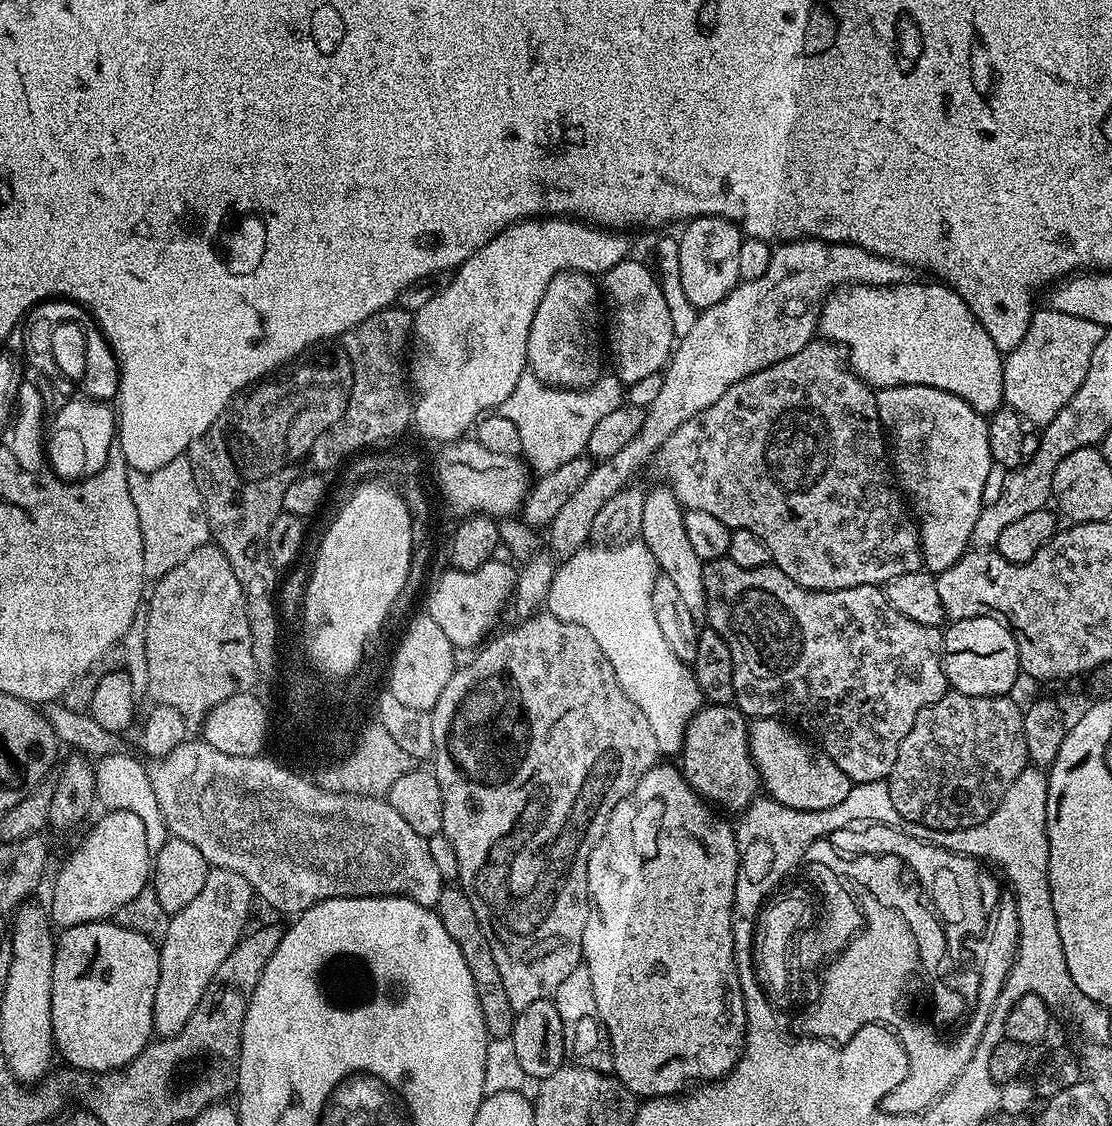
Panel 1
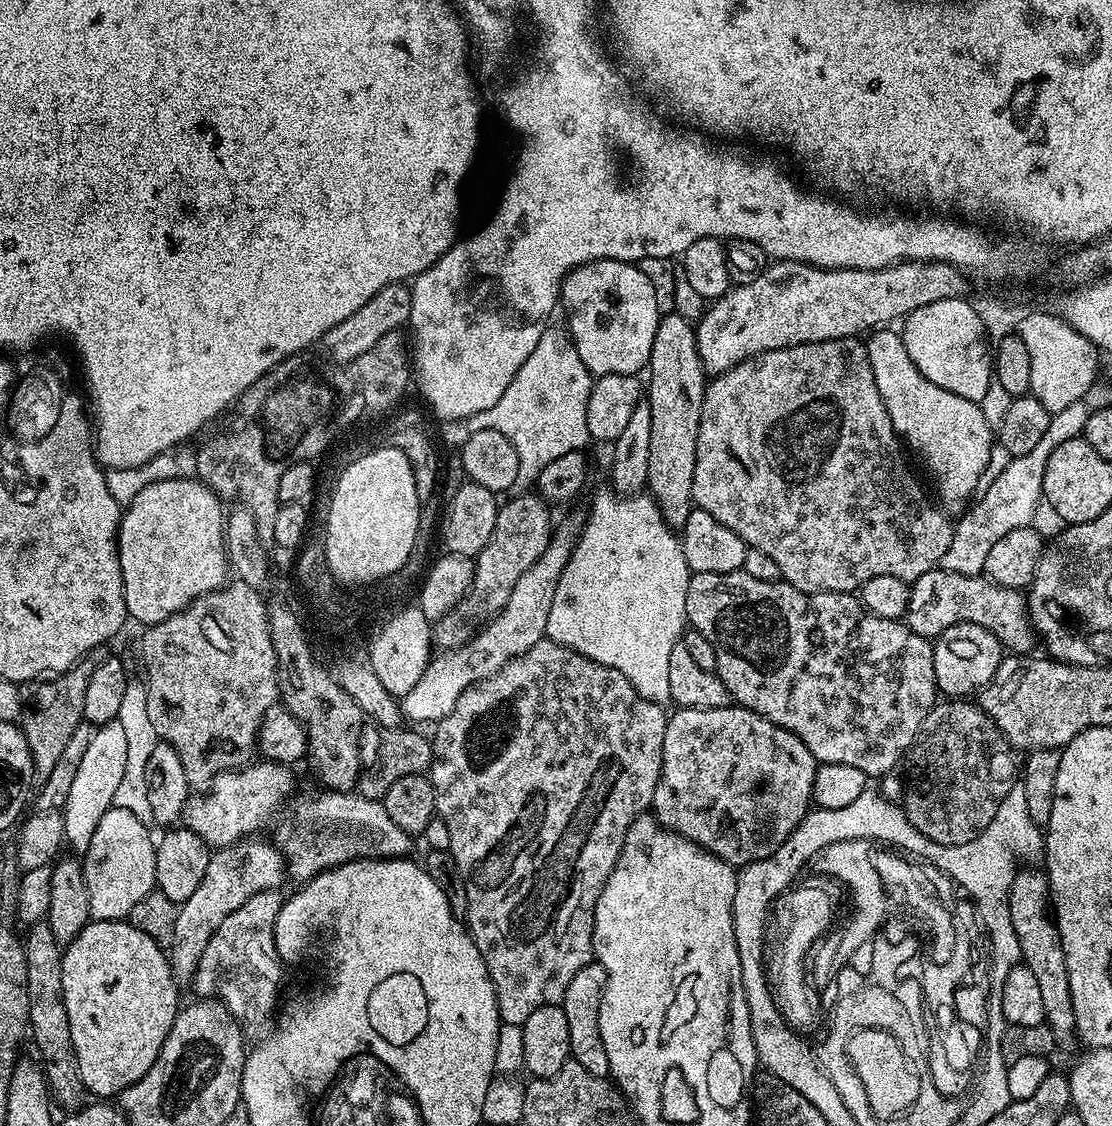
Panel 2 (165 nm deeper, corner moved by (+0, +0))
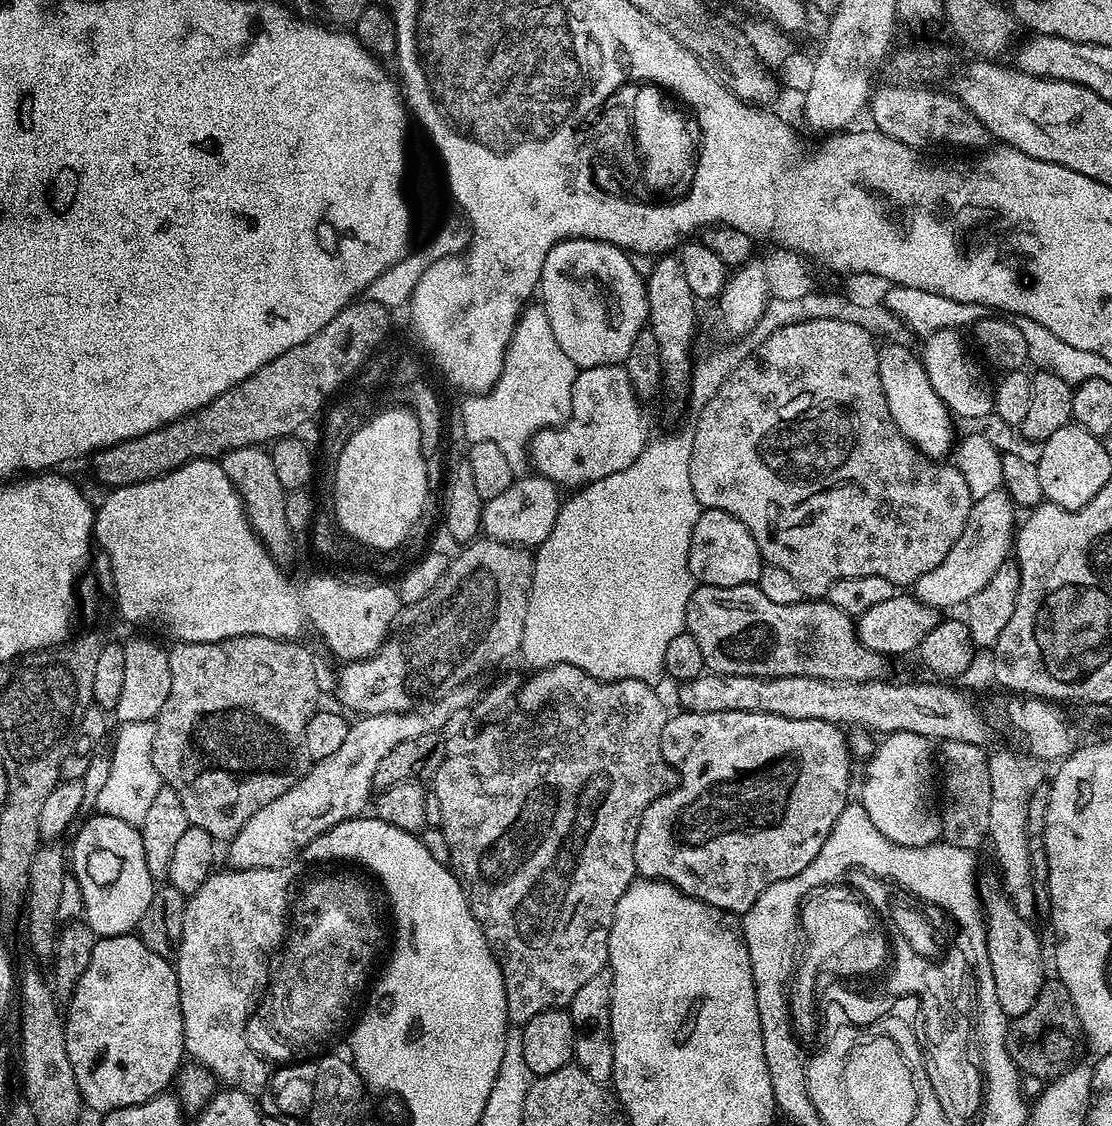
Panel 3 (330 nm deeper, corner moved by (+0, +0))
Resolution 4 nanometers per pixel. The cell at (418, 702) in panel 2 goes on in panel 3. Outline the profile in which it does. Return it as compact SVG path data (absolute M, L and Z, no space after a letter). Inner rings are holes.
M465 686L455 688L423 710L353 719L348 725L345 741L335 754L315 761L297 784L286 790L286 794L274 798L274 802L266 802L266 806L262 806L262 810L251 816L242 830L227 841L227 863L234 868L278 868L282 862L299 857L305 846L318 838L318 834L338 826L338 822L356 819L367 809L364 808L367 804L369 807L374 796L374 770L378 770L378 762L382 762L394 746L410 742L410 738L418 738L418 734L440 732L455 712L462 711L467 704L475 705L477 700L478 695L472 686Z

